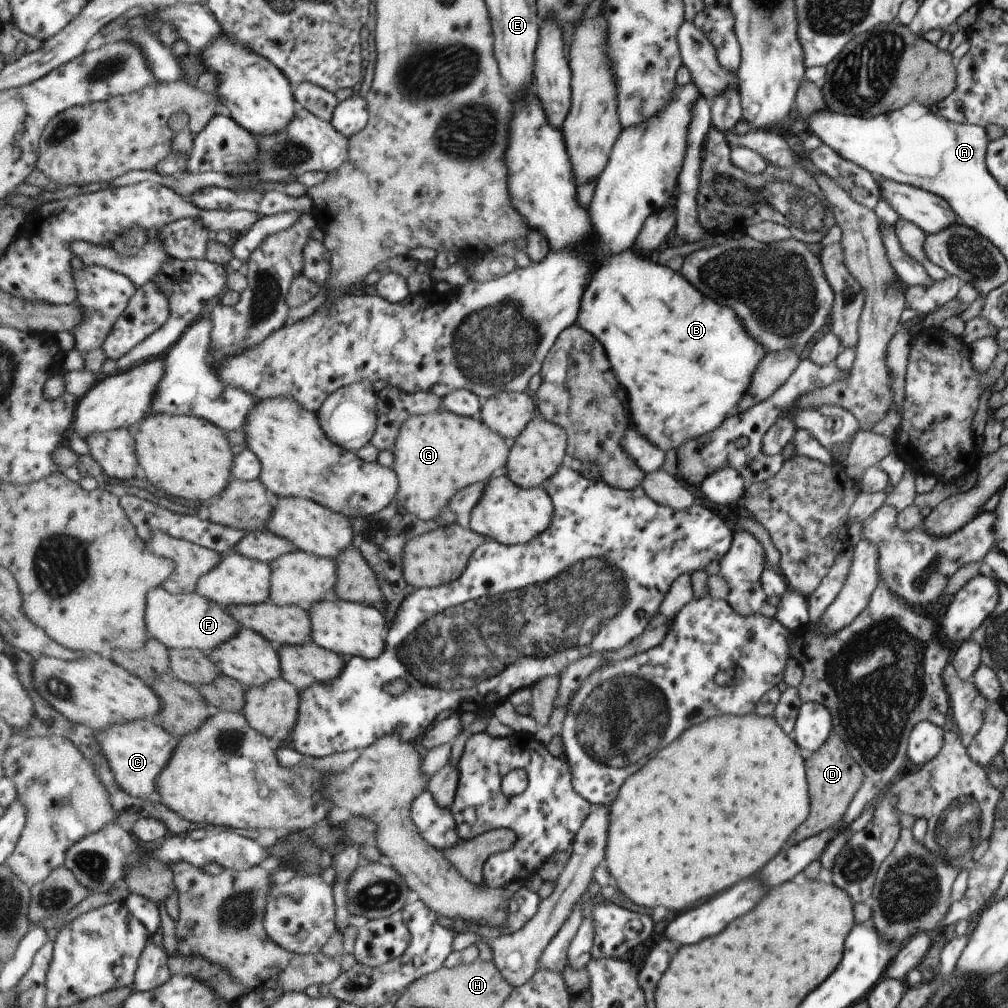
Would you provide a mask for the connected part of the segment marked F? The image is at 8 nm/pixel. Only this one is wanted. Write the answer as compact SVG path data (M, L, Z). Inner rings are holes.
M161 586L151 589L146 599L148 633L169 649L199 649L212 654L213 650L235 637L241 629L240 622L234 619L226 607L197 592L174 595Z

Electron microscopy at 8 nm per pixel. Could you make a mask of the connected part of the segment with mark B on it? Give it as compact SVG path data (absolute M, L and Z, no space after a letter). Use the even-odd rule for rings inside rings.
M631 250L625 252L617 252L609 258L599 258L597 266L595 266L595 276L589 278L589 286L587 290L583 290L583 310L579 310L579 318L576 325L582 327L584 331L594 335L596 339L605 348L607 358L610 359L611 370L614 371L614 377L619 380L619 386L626 392L627 408L631 415L631 422L634 429L644 436L652 445L659 447L664 453L667 450L675 450L682 442L701 437L702 434L710 433L713 429L717 429L719 425L729 417L731 413L736 412L736 406L742 400L743 393L750 386L751 373L758 366L758 362L762 360L766 352L761 352L761 346L753 338L745 336L746 329L741 328L741 320L734 310L725 308L725 306L717 306L713 300L709 300L700 292L697 292L687 281L685 277L679 276L678 271L672 271L665 266L655 266L653 262L649 262L647 258L637 256Z

